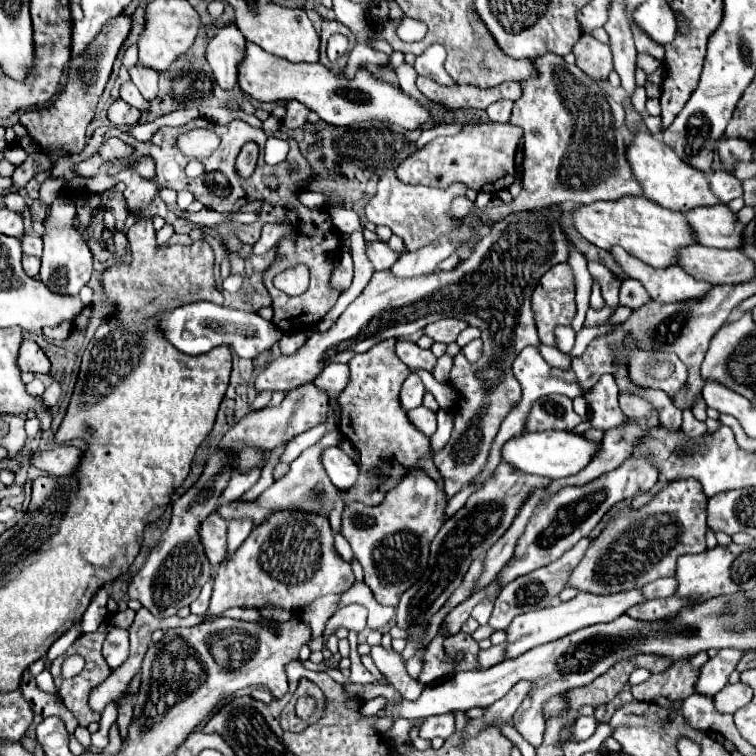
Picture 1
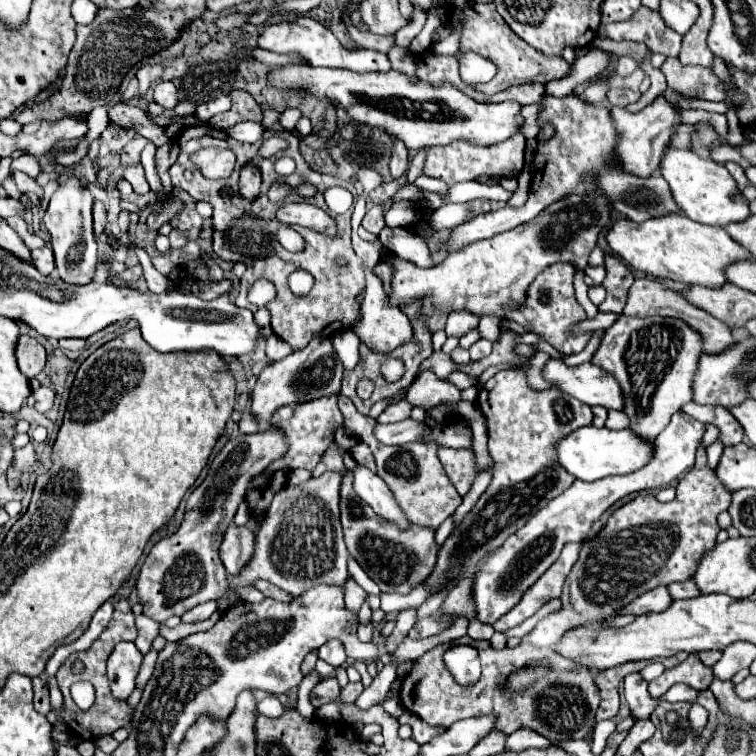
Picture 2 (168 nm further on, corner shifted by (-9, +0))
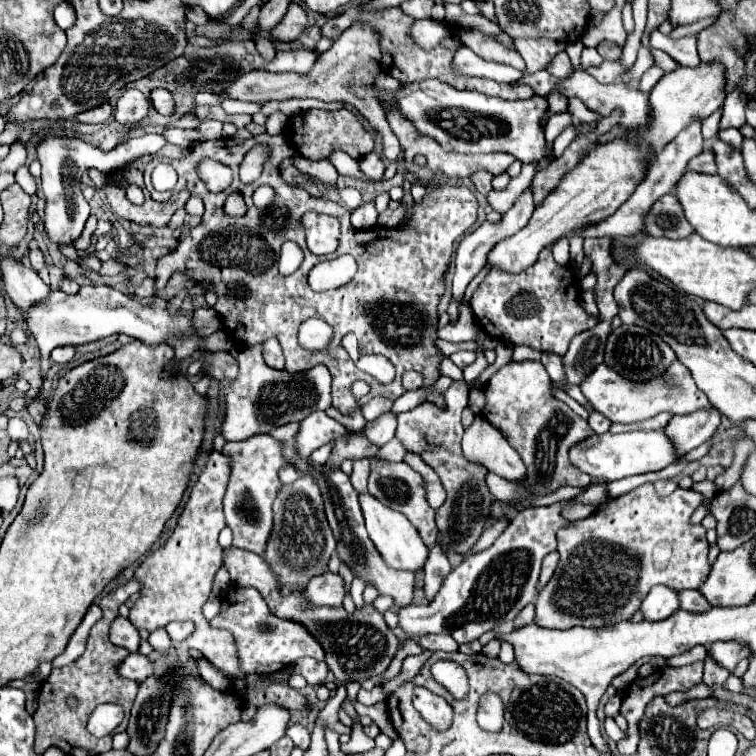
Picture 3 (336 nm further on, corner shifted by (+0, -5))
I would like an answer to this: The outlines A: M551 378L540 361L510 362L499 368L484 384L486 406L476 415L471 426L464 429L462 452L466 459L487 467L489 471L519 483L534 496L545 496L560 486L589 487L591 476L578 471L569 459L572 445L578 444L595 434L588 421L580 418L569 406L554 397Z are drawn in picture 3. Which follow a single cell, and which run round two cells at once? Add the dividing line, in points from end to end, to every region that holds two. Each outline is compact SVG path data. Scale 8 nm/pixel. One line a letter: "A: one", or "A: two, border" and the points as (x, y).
A: two, border (480, 415), (502, 433), (508, 443), (521, 457), (525, 464), (525, 479), (519, 483)

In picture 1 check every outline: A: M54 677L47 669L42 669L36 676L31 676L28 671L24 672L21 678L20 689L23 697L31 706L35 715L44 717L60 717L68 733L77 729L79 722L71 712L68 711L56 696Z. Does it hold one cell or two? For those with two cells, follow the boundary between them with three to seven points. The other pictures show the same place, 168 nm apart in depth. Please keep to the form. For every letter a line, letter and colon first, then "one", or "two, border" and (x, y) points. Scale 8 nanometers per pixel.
A: two, border (34, 676), (34, 682), (42, 690), (55, 694)

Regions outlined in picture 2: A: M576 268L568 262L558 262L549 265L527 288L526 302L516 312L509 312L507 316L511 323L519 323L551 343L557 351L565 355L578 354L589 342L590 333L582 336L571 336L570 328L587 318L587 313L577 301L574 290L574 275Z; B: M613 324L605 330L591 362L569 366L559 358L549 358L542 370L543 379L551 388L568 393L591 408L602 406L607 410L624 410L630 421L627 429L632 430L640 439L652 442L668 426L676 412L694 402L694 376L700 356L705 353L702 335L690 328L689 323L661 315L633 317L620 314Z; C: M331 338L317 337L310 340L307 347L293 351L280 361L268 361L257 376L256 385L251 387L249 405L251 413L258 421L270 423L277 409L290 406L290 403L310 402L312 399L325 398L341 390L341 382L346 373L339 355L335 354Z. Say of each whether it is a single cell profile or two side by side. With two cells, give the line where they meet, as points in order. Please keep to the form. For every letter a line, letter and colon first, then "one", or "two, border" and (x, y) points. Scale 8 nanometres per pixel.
A: one
B: two, border (591, 362), (616, 380), (623, 398), (623, 409)
C: one

